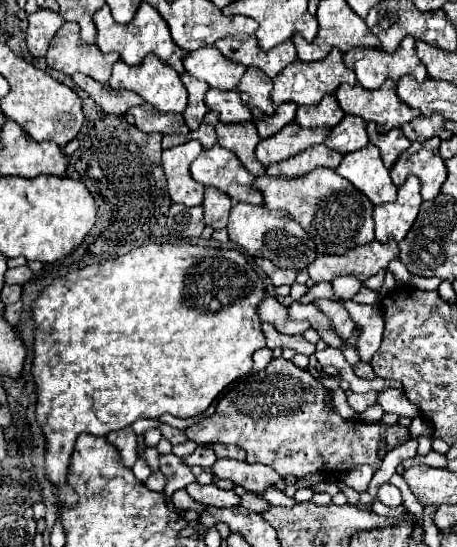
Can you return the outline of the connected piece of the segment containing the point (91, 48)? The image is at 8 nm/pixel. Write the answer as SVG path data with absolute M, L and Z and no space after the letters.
M65 23L51 39L45 59L49 67L65 75L85 73L99 83L107 83L113 65L119 61L119 53L103 55L95 45L81 41L79 25Z

